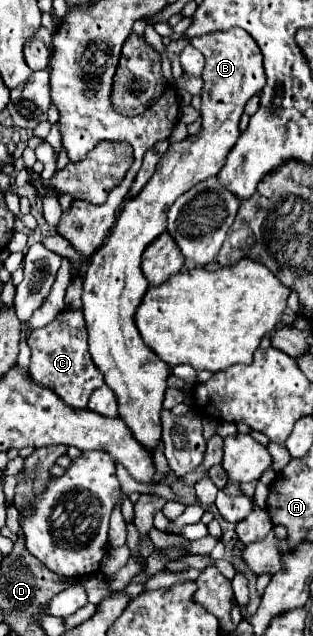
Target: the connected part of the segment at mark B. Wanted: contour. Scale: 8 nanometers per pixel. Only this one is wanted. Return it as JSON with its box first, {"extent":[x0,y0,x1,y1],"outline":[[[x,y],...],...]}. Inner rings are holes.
{"extent":[83,27,265,453],"outline":[[[233,27],[227,31],[213,31],[203,37],[195,37],[191,41],[195,49],[199,49],[205,55],[205,69],[203,69],[203,91],[201,91],[201,131],[197,135],[191,135],[179,143],[169,145],[167,153],[161,157],[155,175],[149,179],[149,183],[135,195],[131,201],[123,205],[123,211],[119,213],[109,239],[101,245],[101,249],[91,257],[91,263],[87,265],[85,277],[83,277],[83,315],[85,315],[85,327],[89,333],[89,353],[97,369],[103,373],[105,385],[113,389],[119,405],[119,417],[125,421],[125,425],[131,429],[133,437],[151,453],[161,443],[161,405],[163,395],[167,389],[167,379],[171,375],[171,369],[167,363],[163,363],[141,339],[133,315],[139,307],[139,301],[143,299],[149,283],[145,275],[141,273],[141,255],[145,247],[157,239],[165,227],[167,227],[167,211],[175,203],[179,195],[189,191],[193,185],[205,181],[207,177],[213,177],[221,171],[227,153],[239,139],[239,119],[243,115],[245,103],[259,93],[265,87],[265,71],[263,71],[263,57],[249,33],[245,33],[241,27]]]}

